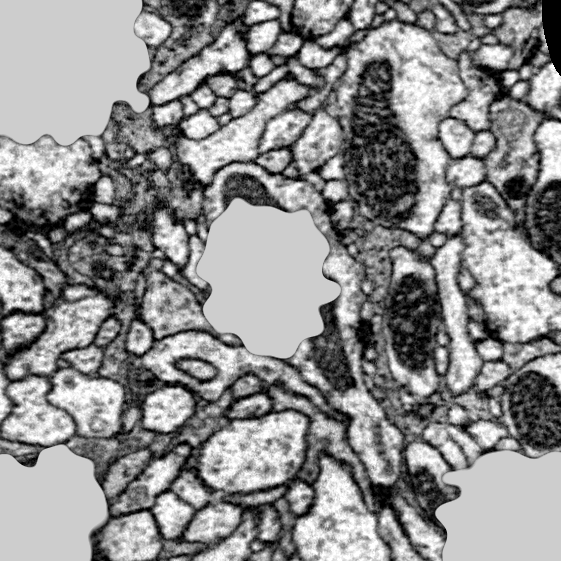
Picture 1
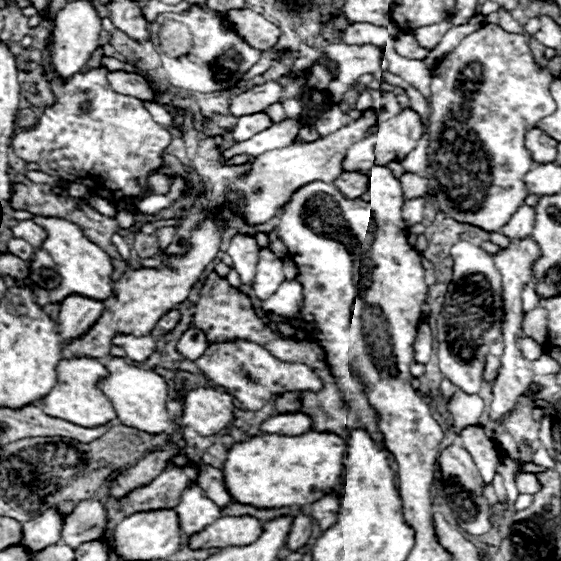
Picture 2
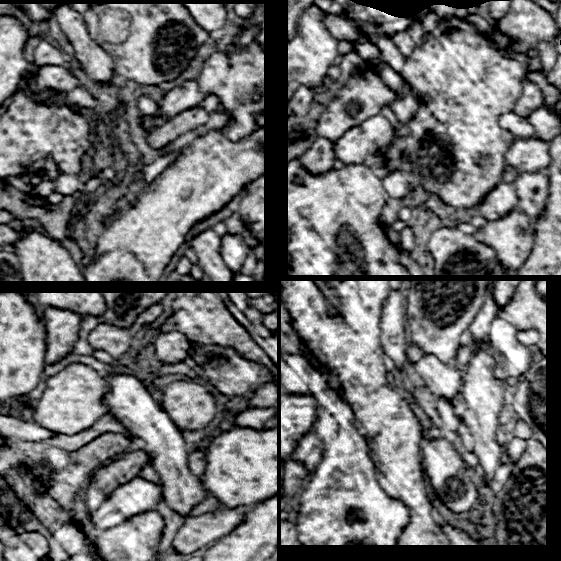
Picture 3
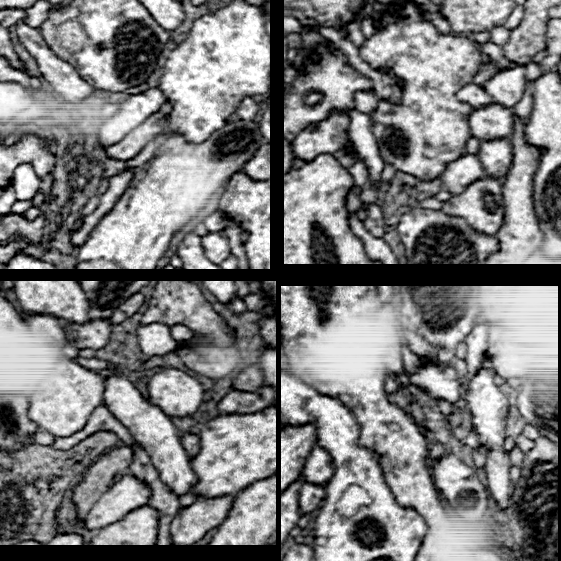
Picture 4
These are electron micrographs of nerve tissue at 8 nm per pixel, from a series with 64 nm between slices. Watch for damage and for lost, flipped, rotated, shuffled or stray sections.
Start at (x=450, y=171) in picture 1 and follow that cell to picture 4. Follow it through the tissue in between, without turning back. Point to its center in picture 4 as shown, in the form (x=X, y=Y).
(x=493, y=122)

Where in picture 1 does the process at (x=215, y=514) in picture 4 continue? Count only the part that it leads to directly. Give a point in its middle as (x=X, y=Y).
(x=214, y=524)

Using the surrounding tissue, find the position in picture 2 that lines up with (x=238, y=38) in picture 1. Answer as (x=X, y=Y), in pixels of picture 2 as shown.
(x=338, y=54)

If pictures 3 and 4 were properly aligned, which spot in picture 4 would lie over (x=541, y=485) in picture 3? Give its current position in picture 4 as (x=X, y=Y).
(x=552, y=484)

